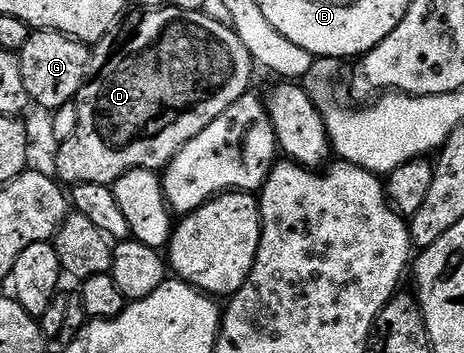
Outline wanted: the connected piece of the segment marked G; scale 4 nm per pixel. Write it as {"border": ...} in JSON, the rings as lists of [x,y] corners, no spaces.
{"border":[[[49,28],[29,31],[18,55],[22,66],[22,83],[26,85],[28,99],[33,105],[37,104],[45,110],[57,108],[73,99],[88,74],[89,45],[64,32],[55,32]]]}

